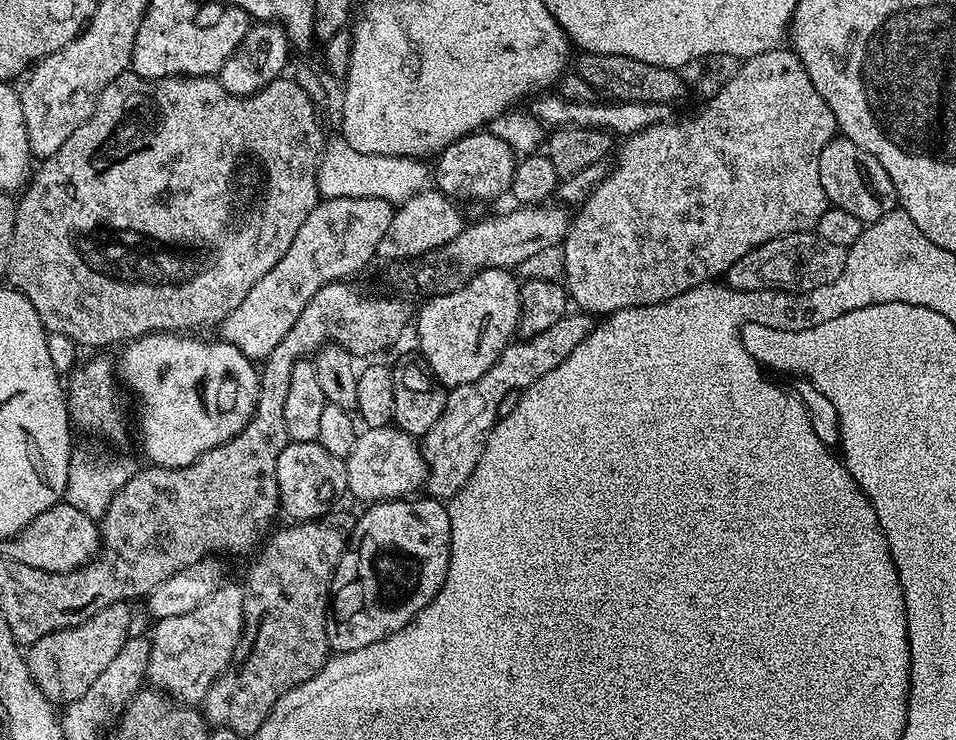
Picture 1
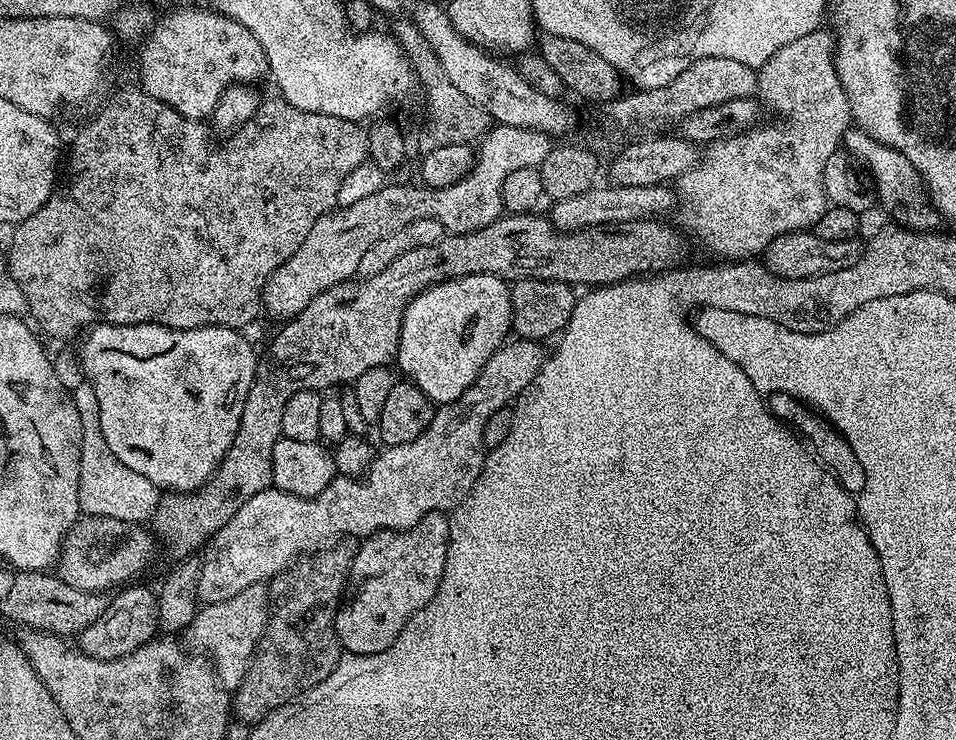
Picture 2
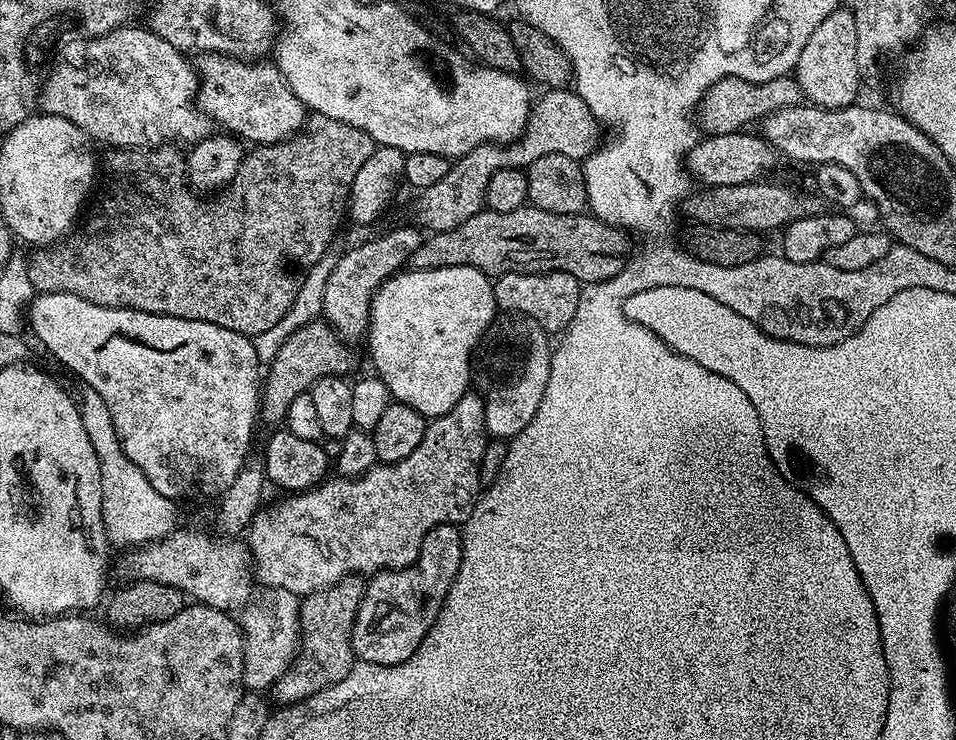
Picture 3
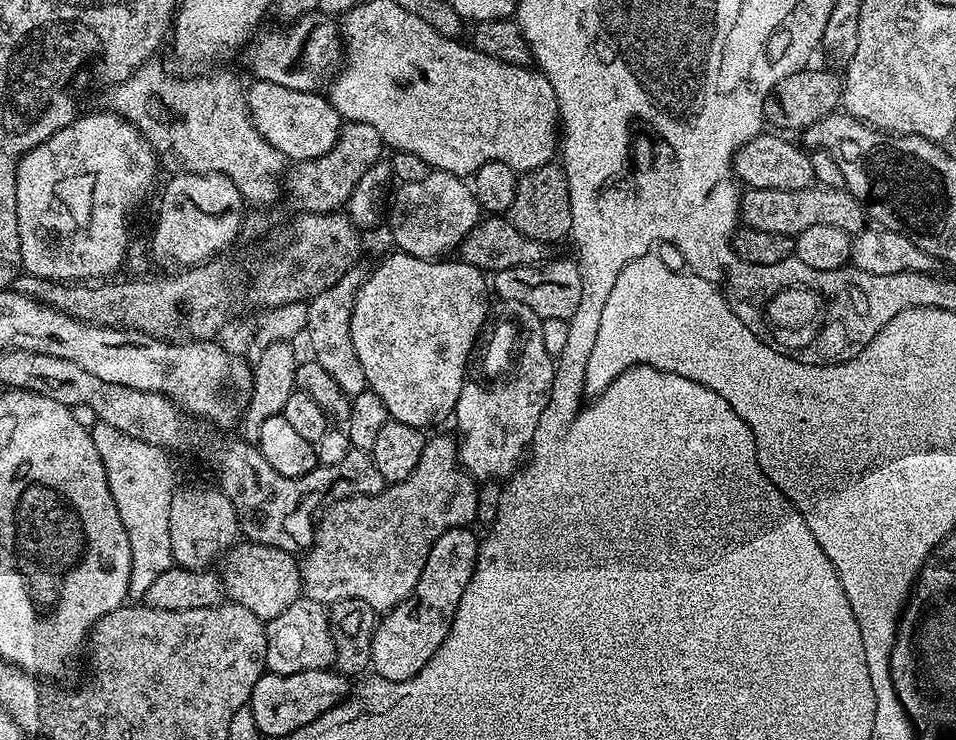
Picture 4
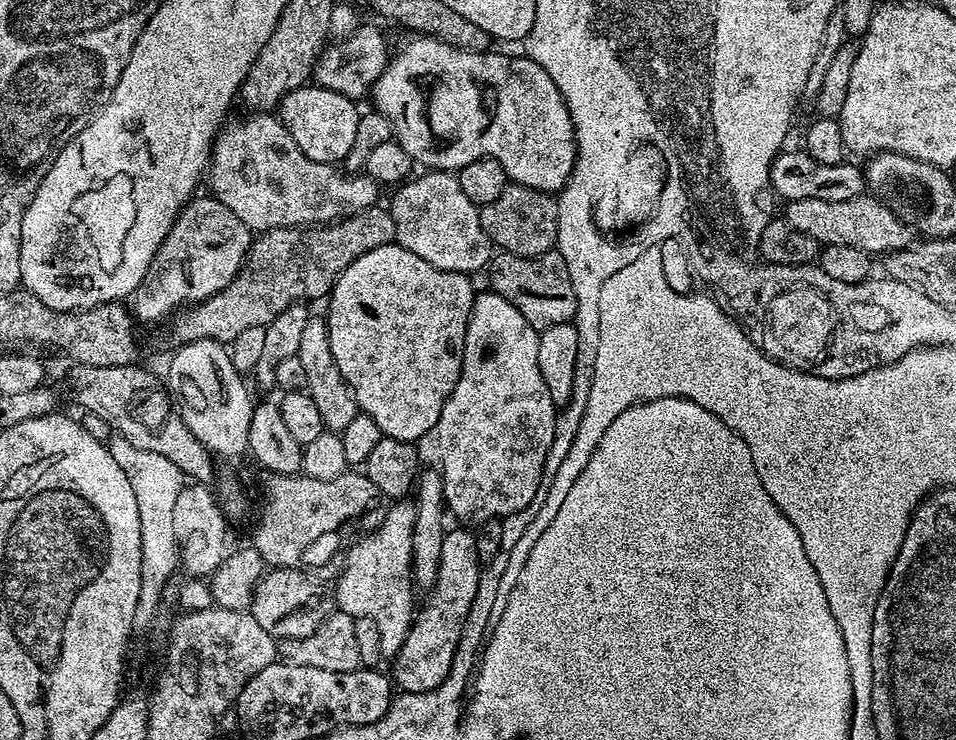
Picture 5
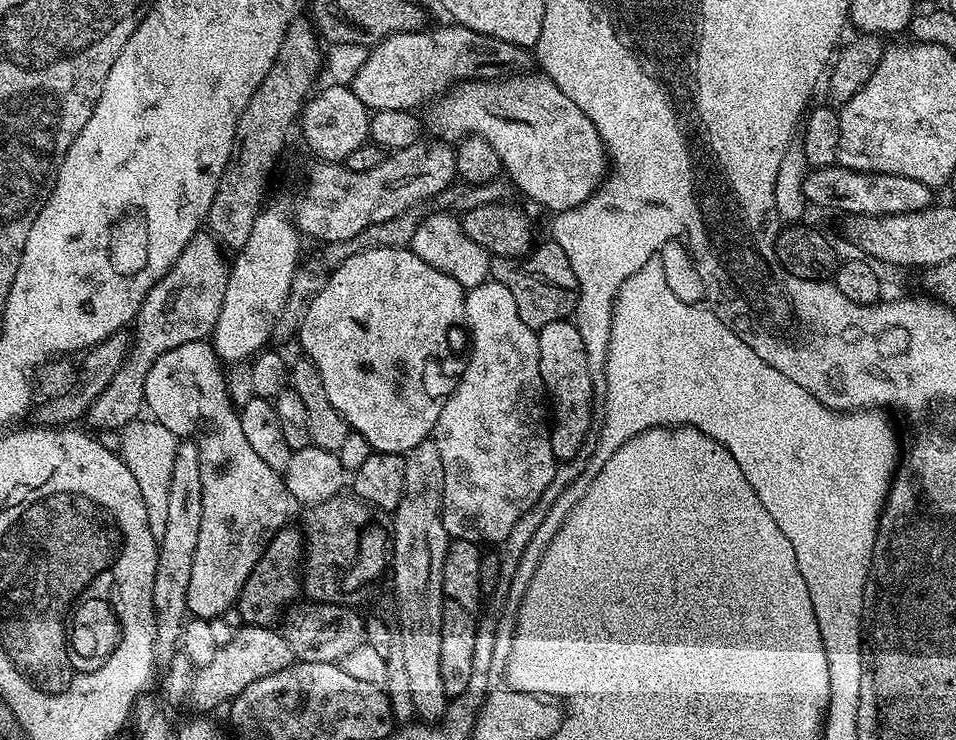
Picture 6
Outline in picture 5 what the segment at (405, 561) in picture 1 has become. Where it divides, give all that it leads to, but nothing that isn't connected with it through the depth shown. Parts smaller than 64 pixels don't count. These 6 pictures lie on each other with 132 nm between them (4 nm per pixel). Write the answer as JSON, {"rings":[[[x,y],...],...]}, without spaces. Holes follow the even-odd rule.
{"rings":[[[463,527],[445,531],[442,542],[442,554],[436,581],[431,584],[428,601],[424,609],[417,611],[412,626],[403,643],[402,650],[393,657],[393,670],[390,670],[395,685],[408,693],[424,693],[443,685],[453,666],[460,637],[465,635],[467,615],[471,603],[478,594],[482,579],[482,565],[478,558],[478,546],[475,535]]]}

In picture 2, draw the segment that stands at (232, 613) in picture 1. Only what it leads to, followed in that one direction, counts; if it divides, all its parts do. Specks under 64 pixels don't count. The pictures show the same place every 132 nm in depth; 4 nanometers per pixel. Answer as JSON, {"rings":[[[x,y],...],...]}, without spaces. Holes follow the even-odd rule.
{"rings":[[[264,584],[246,586],[242,594],[234,594],[234,598],[226,598],[226,602],[204,604],[186,628],[187,643],[210,657],[216,679],[225,689],[235,690],[246,678],[252,655],[264,637],[269,615],[267,587]]]}

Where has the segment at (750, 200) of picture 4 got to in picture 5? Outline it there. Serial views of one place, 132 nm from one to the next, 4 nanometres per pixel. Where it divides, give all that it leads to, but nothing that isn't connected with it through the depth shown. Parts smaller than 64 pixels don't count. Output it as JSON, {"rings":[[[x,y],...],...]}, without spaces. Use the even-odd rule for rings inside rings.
{"rings":[[[871,194],[846,198],[846,202],[825,202],[819,198],[798,198],[783,205],[782,218],[801,234],[810,234],[822,246],[858,246],[869,254],[887,254],[907,248],[913,243],[914,233],[901,220]]]}

